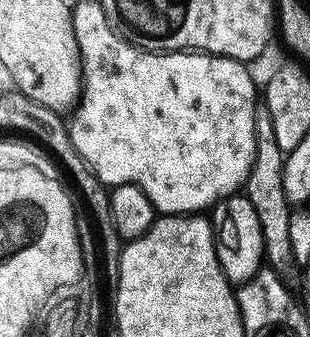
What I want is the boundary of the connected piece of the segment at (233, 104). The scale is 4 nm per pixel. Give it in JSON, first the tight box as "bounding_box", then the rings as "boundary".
{"bounding_box":[67,21,259,215],"boundary":[[[73,21],[73,32],[77,42],[77,53],[81,61],[82,85],[80,96],[71,111],[73,116],[68,116],[67,126],[75,149],[85,158],[90,171],[97,176],[100,183],[104,183],[109,189],[124,183],[139,185],[139,189],[143,189],[143,193],[147,193],[147,197],[161,215],[201,213],[212,208],[213,204],[219,202],[220,199],[238,194],[244,188],[255,161],[255,113],[259,106],[259,87],[253,84],[253,79],[249,76],[248,69],[245,68],[248,66],[242,60],[228,59],[222,55],[194,53],[190,50],[168,53],[147,51],[123,38],[110,23]]]}

